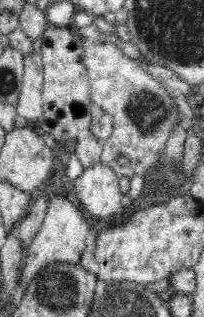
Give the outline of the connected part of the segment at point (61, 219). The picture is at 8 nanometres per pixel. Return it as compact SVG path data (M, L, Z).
M55 196L49 202L49 210L45 215L43 226L40 226L39 232L33 238L33 243L28 247L21 264L18 274L20 296L27 291L28 283L32 281L32 278L51 263L79 264L84 251L90 247L90 240L89 225L87 225L87 218L83 211L77 210L77 206L73 206L63 196Z

